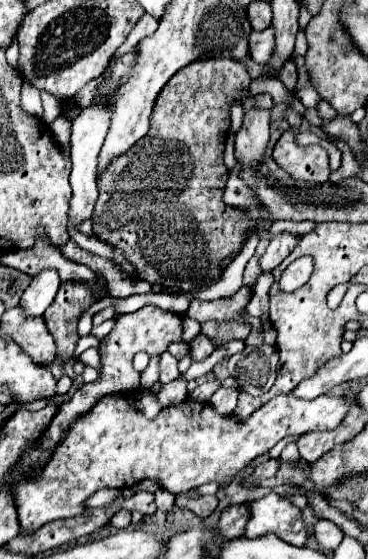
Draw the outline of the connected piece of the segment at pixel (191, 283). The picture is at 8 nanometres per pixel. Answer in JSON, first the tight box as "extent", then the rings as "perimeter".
{"extent":[93,59,261,291],"perimeter":[[[197,59],[195,63],[183,67],[183,71],[177,71],[173,77],[171,77],[171,83],[167,83],[167,87],[163,87],[163,91],[159,93],[159,99],[155,103],[155,111],[151,115],[151,127],[149,127],[149,133],[139,139],[139,143],[135,143],[135,147],[131,147],[131,151],[127,151],[127,155],[121,155],[119,159],[115,159],[115,163],[101,175],[99,179],[99,199],[95,203],[95,211],[93,211],[93,231],[95,235],[113,245],[113,247],[119,247],[127,261],[131,261],[137,271],[139,271],[139,279],[145,279],[149,283],[161,283],[165,287],[181,287],[183,291],[193,291],[193,289],[201,289],[201,287],[207,287],[207,285],[213,285],[215,281],[221,279],[221,267],[219,267],[219,261],[227,255],[231,255],[233,251],[241,249],[245,245],[245,241],[259,229],[259,217],[261,217],[261,207],[257,209],[251,209],[247,213],[239,211],[239,209],[229,209],[227,205],[223,205],[223,187],[227,183],[227,167],[223,163],[223,149],[225,149],[225,135],[227,135],[227,129],[229,129],[229,123],[231,123],[231,105],[235,101],[243,101],[249,97],[249,75],[247,75],[247,69],[231,59]]]}

